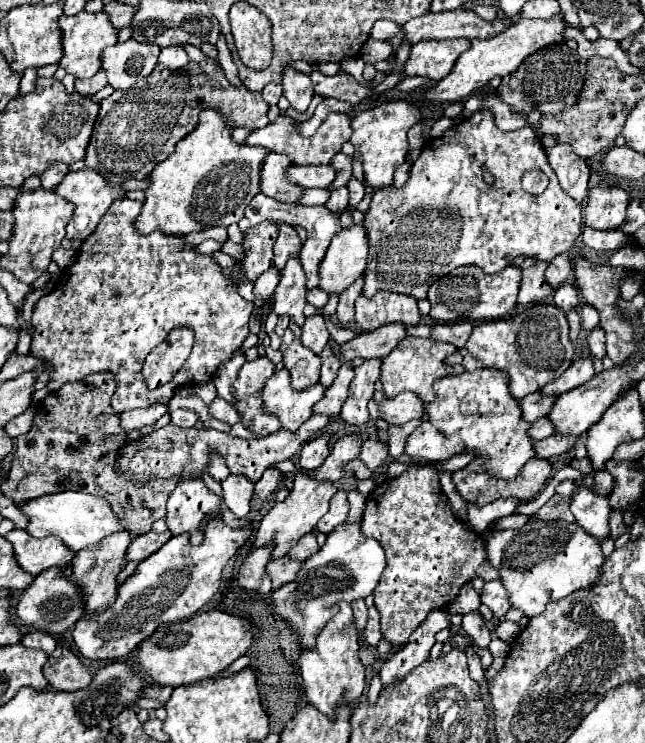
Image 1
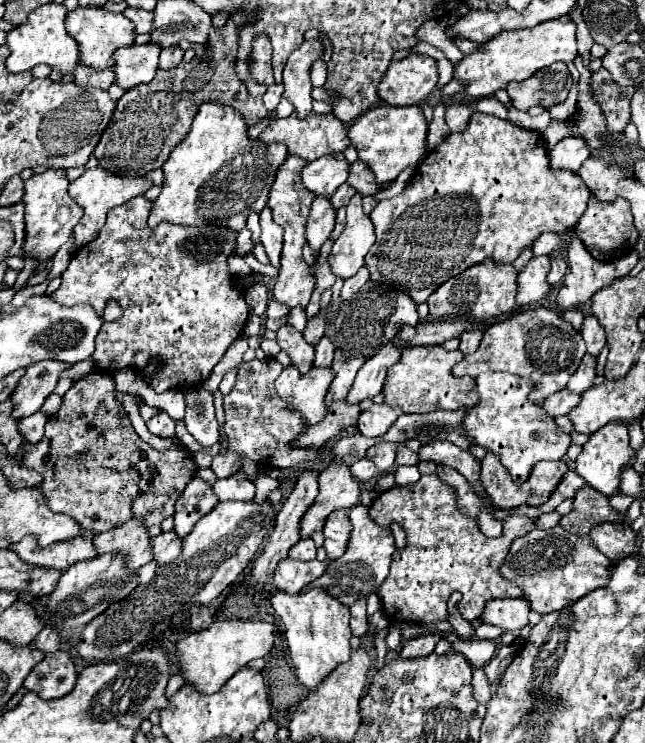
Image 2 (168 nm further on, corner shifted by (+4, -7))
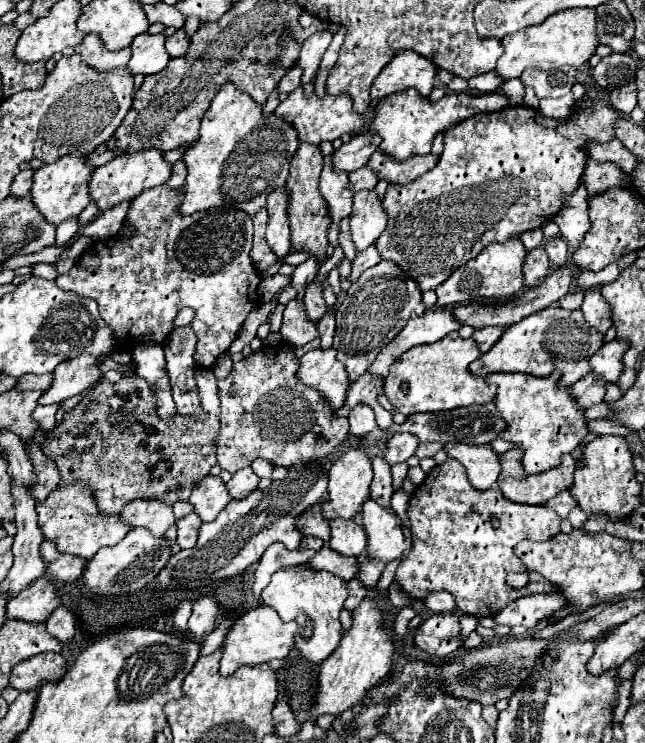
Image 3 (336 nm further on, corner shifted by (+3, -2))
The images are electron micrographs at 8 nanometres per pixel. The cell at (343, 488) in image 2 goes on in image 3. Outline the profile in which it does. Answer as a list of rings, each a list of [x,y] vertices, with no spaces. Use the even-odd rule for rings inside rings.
[[[355,448],[343,454],[329,472],[329,502],[321,506],[325,518],[355,518],[369,500],[371,480],[369,450]]]

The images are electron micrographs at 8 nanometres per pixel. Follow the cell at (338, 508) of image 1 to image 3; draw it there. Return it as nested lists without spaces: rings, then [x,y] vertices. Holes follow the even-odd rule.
[[[331,520],[331,548],[343,556],[359,556],[367,546],[367,534],[355,520]]]

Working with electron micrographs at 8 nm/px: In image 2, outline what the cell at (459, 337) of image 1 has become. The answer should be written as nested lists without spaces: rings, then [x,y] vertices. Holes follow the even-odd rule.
[[[474,329],[474,331],[464,331],[460,335],[460,351],[464,355],[472,355],[478,345],[480,345],[480,339],[482,339],[482,331],[480,329]]]

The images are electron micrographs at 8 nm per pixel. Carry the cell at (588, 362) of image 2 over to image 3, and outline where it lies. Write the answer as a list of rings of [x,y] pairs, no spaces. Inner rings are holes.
[[[611,340],[607,342],[597,354],[591,356],[589,364],[595,374],[605,376],[609,382],[617,382],[619,374],[623,372],[623,354],[627,352],[629,342],[627,340]]]

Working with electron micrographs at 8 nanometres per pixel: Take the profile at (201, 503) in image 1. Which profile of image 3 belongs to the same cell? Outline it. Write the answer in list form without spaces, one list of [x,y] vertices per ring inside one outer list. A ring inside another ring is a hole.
[[[205,476],[195,488],[189,502],[195,506],[195,512],[203,522],[211,522],[219,512],[229,504],[231,496],[225,488],[225,482],[219,476]]]

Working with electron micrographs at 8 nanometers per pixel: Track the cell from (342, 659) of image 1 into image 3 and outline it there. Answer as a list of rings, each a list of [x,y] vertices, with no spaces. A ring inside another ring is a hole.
[[[307,564],[281,568],[271,576],[269,586],[261,594],[263,604],[271,606],[283,620],[295,620],[297,614],[305,614],[311,618],[313,624],[313,636],[311,638],[297,638],[297,648],[303,652],[303,656],[315,664],[321,664],[337,646],[341,640],[341,622],[339,612],[343,608],[343,602],[347,598],[345,582],[327,572],[327,570],[313,570]]]

